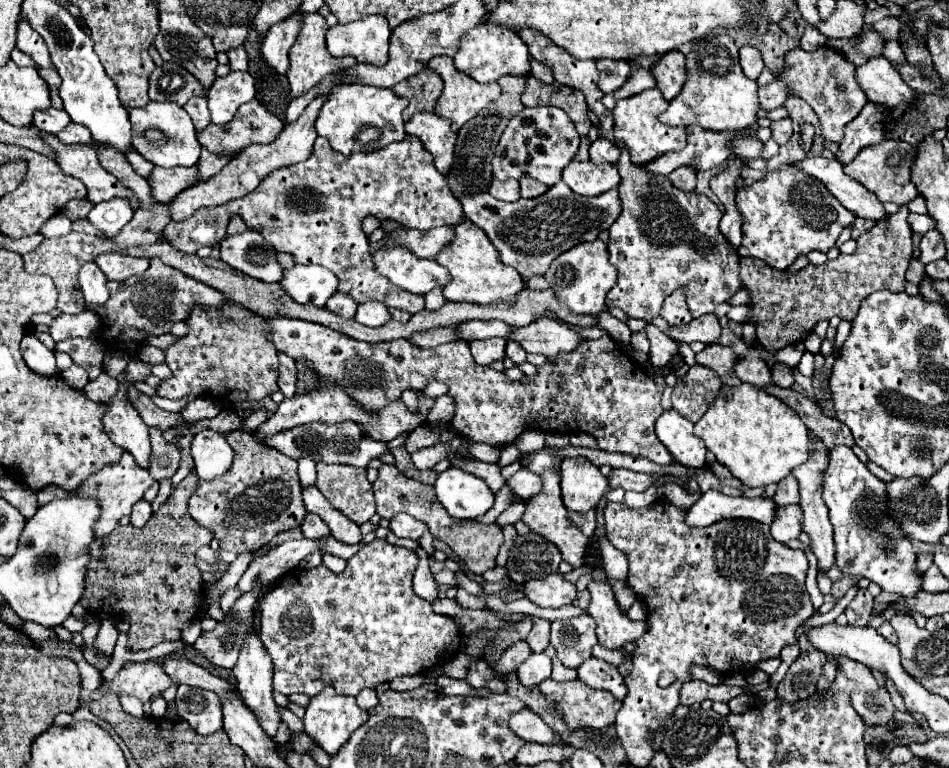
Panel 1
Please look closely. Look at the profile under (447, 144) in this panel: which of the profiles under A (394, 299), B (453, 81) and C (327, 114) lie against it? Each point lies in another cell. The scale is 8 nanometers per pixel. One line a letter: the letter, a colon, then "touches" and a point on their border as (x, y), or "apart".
A: touches (428, 152)
B: touches (448, 118)
C: touches (404, 128)

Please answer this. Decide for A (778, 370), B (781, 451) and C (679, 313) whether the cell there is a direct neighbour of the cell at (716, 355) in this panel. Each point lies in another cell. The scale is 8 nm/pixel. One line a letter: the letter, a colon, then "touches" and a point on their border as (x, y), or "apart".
A: apart
B: touches (731, 385)
C: apart

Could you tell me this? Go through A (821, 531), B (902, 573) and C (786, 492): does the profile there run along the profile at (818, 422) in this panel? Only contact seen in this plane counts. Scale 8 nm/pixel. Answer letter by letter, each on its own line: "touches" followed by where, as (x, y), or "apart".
A: touches (824, 444)
B: touches (840, 445)
C: apart

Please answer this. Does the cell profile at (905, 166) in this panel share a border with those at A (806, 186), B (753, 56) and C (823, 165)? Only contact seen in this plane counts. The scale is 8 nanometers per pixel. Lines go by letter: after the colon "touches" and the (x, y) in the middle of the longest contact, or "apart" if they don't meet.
A: apart
B: apart
C: touches (861, 184)

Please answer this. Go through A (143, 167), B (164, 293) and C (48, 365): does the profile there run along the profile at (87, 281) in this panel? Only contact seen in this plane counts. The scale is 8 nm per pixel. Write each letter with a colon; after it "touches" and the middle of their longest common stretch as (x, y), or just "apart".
A: apart
B: touches (108, 297)
C: apart

